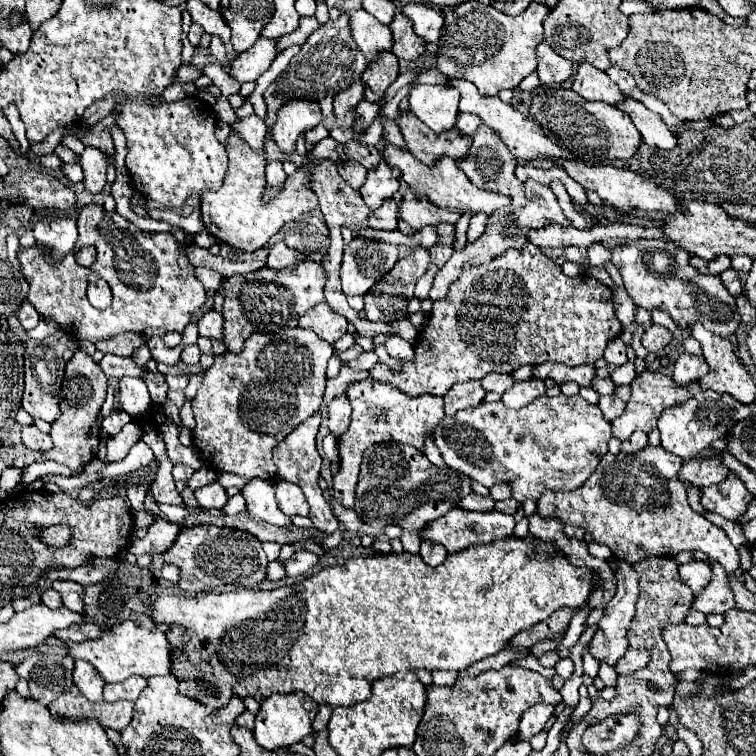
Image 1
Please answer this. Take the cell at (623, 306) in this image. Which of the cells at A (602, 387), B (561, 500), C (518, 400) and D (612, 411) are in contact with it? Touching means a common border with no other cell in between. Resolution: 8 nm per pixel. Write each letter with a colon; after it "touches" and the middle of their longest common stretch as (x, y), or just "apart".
A: apart
B: apart
C: apart
D: apart

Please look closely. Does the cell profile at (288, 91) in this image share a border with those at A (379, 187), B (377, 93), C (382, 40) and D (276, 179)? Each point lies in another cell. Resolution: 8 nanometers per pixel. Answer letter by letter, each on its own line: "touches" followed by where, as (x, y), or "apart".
A: apart
B: touches (364, 70)
C: touches (354, 39)
D: apart

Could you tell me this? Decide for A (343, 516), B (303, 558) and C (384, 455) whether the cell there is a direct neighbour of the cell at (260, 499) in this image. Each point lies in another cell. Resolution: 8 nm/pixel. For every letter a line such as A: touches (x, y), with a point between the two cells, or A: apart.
A: apart
B: apart
C: apart

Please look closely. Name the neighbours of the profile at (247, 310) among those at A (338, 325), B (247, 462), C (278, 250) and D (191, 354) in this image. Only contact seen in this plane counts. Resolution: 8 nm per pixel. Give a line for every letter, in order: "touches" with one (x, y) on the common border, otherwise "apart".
A: touches (307, 311)
B: touches (249, 338)
C: touches (285, 267)
D: apart

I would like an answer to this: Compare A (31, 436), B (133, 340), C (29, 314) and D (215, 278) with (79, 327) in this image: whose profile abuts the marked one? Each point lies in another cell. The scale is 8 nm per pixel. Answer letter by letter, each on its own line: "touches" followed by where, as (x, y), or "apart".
A: apart
B: touches (121, 333)
C: touches (34, 307)
D: touches (199, 279)

